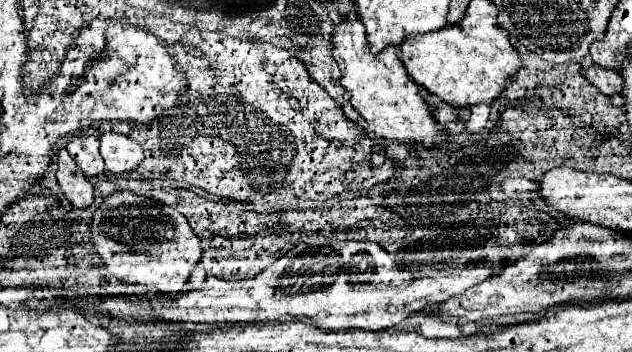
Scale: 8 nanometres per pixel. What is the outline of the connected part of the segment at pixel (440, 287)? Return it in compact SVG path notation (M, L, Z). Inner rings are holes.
M315 238L313 244L299 242L293 246L285 256L281 256L275 264L267 266L263 272L259 272L255 278L245 282L225 282L209 278L201 288L191 288L179 298L133 298L131 296L109 296L103 302L97 302L93 310L103 316L111 316L121 322L305 322L313 328L325 330L325 332L349 332L349 330L389 330L395 324L399 324L403 318L407 318L411 312L423 310L429 302L443 302L455 294L461 294L463 290L483 282L483 278L489 278L491 274L499 272L499 268L491 268L485 264L471 264L461 270L449 272L437 272L433 278L419 278L413 280L409 272L399 270L395 266L395 260L389 252L385 252L375 242L337 242L335 246L329 246L327 238Z

